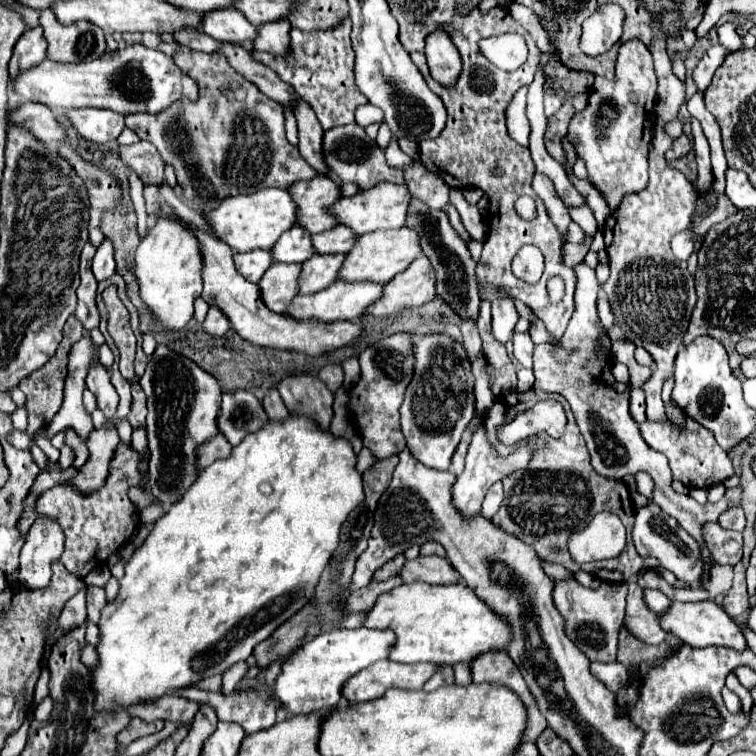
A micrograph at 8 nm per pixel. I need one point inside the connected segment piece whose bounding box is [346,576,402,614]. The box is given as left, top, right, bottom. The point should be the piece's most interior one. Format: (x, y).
(361, 600)

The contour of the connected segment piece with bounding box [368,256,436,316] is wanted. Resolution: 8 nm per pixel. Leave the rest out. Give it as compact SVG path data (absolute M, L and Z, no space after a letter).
M420 256L404 274L396 274L392 282L384 286L382 298L368 308L368 314L384 316L394 314L400 308L420 306L436 298L436 270L426 256Z

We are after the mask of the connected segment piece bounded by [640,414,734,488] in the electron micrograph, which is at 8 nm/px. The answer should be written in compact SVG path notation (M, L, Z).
M684 414L686 424L680 428L672 422L650 422L646 420L644 424L640 424L640 432L642 438L646 440L646 444L658 452L662 452L672 468L674 480L682 482L686 488L712 488L720 482L724 482L726 478L734 476L734 468L732 462L728 458L728 454L724 450L720 450L718 442L714 440L714 434L710 430L706 430L704 426L700 426L696 420L692 420L688 414Z

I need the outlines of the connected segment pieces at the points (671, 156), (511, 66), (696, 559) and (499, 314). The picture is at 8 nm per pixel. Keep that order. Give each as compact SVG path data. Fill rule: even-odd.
M682 133L676 140L672 143L672 148L666 152L666 158L668 160L676 160L676 158L682 158L690 153L692 148L692 143L687 135Z
M506 33L480 40L480 52L496 67L512 72L526 62L526 42L519 34Z
M648 504L646 508L636 510L636 524L632 530L632 538L636 534L636 550L642 556L656 556L662 568L670 570L678 580L696 586L700 582L700 570L704 568L700 560L698 542L668 514L664 514L656 504Z
M512 300L492 302L492 334L498 342L506 344L512 338L516 322L518 322L518 312Z

